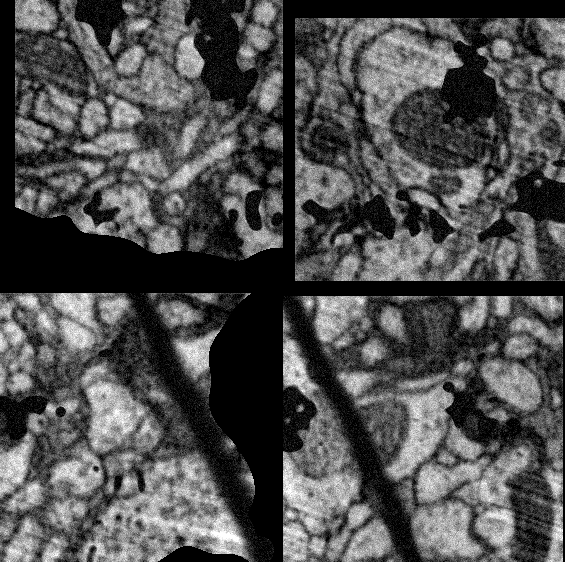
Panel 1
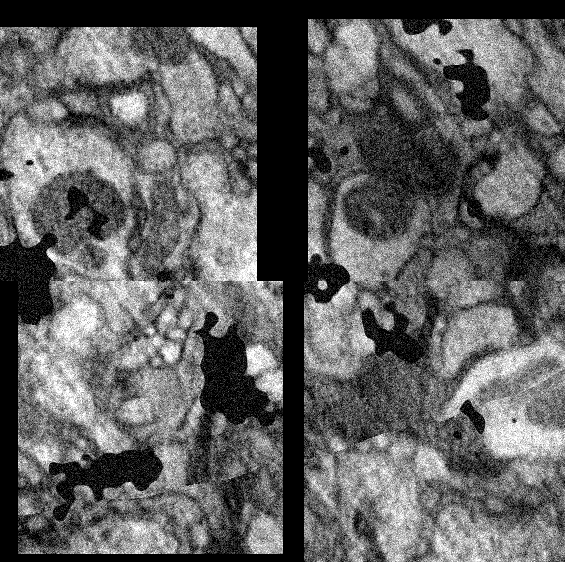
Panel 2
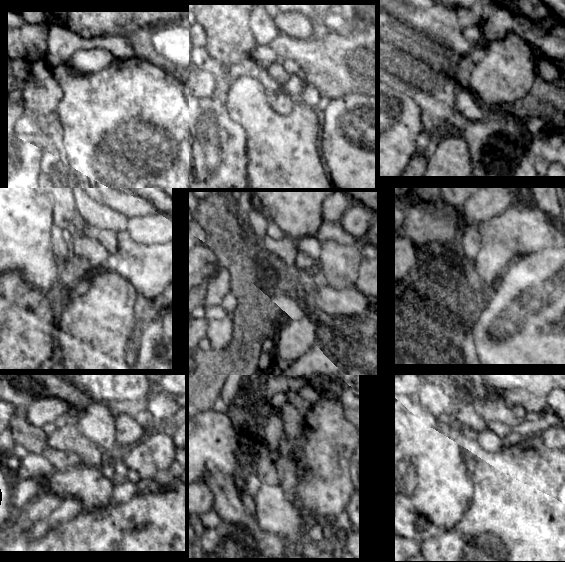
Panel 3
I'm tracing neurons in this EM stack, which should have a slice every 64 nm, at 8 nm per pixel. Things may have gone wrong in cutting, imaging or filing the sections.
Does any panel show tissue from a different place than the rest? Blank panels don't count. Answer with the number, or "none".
none

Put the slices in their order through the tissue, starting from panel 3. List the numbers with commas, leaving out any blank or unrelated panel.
3, 2, 1

